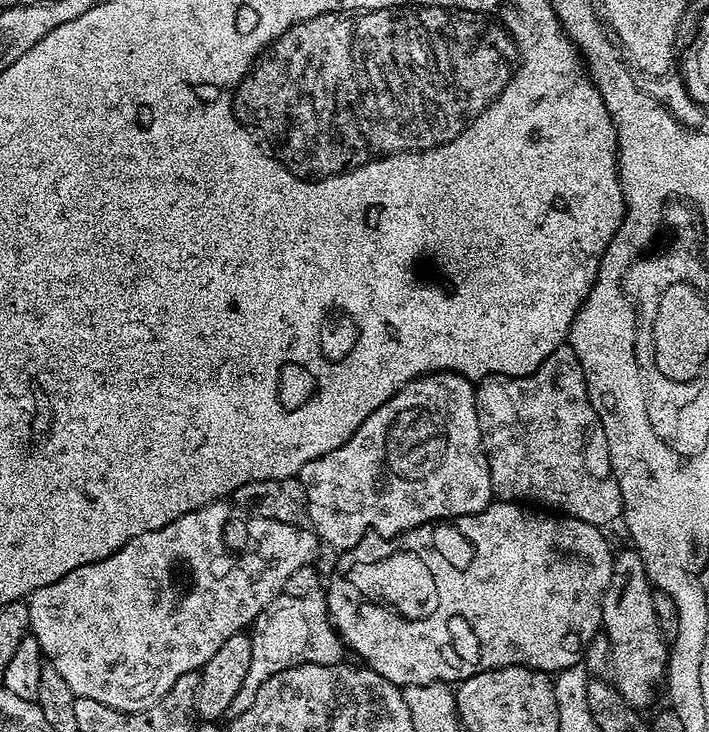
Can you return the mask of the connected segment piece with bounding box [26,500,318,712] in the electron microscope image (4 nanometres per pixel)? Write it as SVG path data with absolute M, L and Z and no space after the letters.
M216 500L213 504L202 506L190 514L182 514L182 518L174 518L166 526L158 530L150 530L138 534L138 538L130 538L114 554L102 558L98 562L90 562L86 566L78 566L78 570L70 570L66 578L58 578L58 582L50 582L50 586L35 588L32 595L27 597L26 603L30 610L30 635L36 639L40 649L44 651L47 663L62 674L66 686L70 686L72 693L82 698L94 698L94 702L102 702L102 706L110 706L114 710L123 712L141 712L153 708L156 703L182 678L182 674L199 672L214 658L214 653L226 643L226 638L245 631L274 602L274 598L282 595L286 586L286 578L301 569L302 566L313 563L317 558L318 541L311 527L300 524L274 522L270 518L254 516L237 508L235 503Z

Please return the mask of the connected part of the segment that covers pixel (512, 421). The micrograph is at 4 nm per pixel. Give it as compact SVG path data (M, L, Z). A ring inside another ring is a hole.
M571 343L558 346L558 350L529 376L488 376L479 381L476 405L492 491L501 501L531 502L599 529L621 519L624 503L610 466L606 430L602 430L602 422L590 402L586 378Z

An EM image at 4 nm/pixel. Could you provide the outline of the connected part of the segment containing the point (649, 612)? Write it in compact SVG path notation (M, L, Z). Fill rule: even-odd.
M635 550L615 553L610 574L610 586L606 586L606 594L602 602L603 635L607 636L609 646L612 647L615 657L612 683L626 698L626 702L637 710L644 707L656 696L656 687L665 683L668 675L669 641L665 640L662 630L659 629L658 616L655 613L652 593L654 589L644 569L644 557Z

